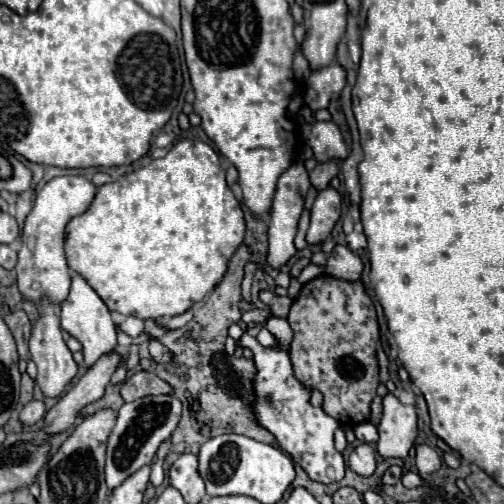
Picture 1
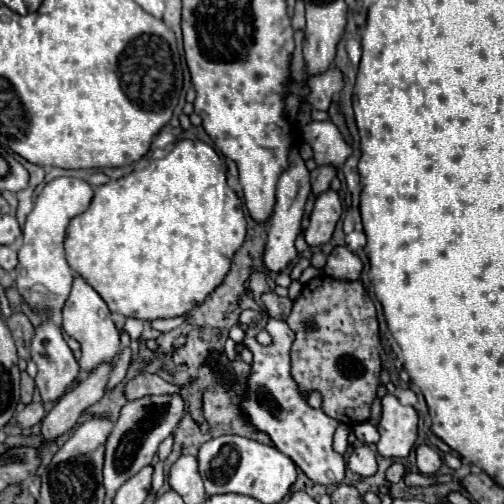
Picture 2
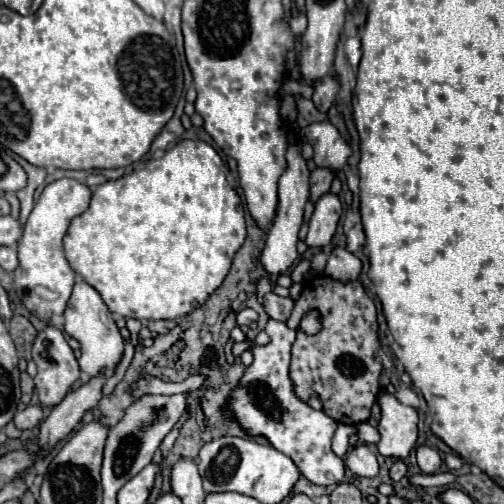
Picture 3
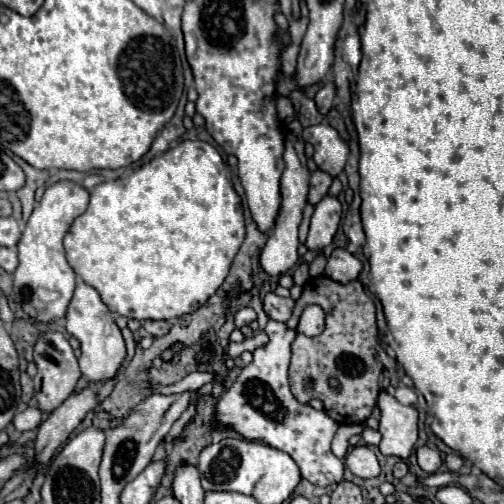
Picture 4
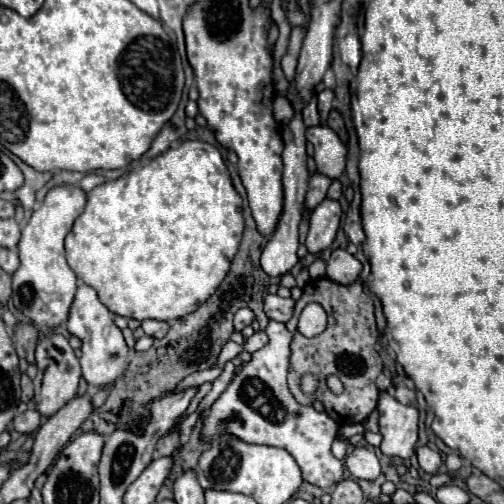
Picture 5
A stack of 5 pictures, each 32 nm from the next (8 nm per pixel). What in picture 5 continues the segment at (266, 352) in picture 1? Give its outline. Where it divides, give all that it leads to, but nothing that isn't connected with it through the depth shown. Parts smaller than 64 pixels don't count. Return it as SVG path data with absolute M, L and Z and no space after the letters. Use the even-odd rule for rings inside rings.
M270 320L266 334L270 342L254 352L252 360L238 370L222 396L212 404L212 410L204 422L202 438L206 442L214 442L214 438L220 434L234 434L244 442L284 448L300 466L306 482L320 488L330 488L342 480L344 472L342 462L330 450L338 424L326 412L316 412L312 406L298 404L290 394L286 374L292 334L286 330L286 326Z

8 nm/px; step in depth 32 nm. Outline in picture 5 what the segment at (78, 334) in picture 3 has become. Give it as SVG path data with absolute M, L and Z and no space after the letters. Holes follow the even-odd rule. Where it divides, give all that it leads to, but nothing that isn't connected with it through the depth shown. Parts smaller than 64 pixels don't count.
M78 284L74 302L68 312L68 332L82 340L82 356L80 356L80 368L82 376L92 386L106 386L112 384L116 378L120 378L128 366L128 346L124 342L124 336L120 328L112 322L110 310L100 302L94 288L88 284Z

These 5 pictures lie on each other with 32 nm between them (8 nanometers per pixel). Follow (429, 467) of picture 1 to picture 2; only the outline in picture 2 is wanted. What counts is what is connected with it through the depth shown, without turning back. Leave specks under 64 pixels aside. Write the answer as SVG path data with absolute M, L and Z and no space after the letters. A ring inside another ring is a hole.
M422 444L416 448L416 464L418 464L420 474L430 476L430 474L436 474L440 470L442 457L437 449Z

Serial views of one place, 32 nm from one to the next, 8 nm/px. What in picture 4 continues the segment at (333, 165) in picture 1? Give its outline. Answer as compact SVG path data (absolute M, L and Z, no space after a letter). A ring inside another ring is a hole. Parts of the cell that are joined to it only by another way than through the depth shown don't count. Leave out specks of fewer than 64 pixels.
M316 170L316 172L312 172L308 202L310 202L310 204L318 204L318 202L328 194L330 184L332 184L332 176L330 176L328 172L324 172L324 170Z

